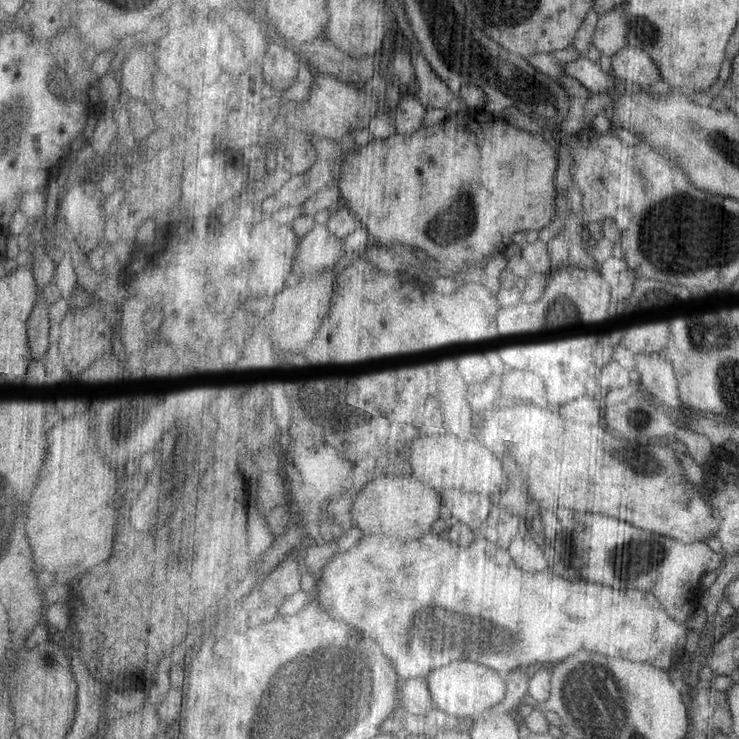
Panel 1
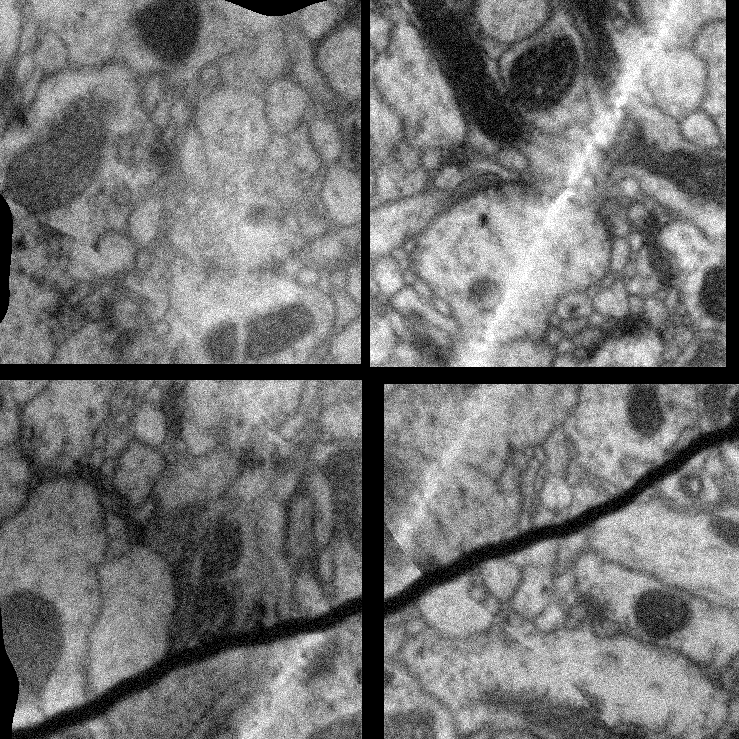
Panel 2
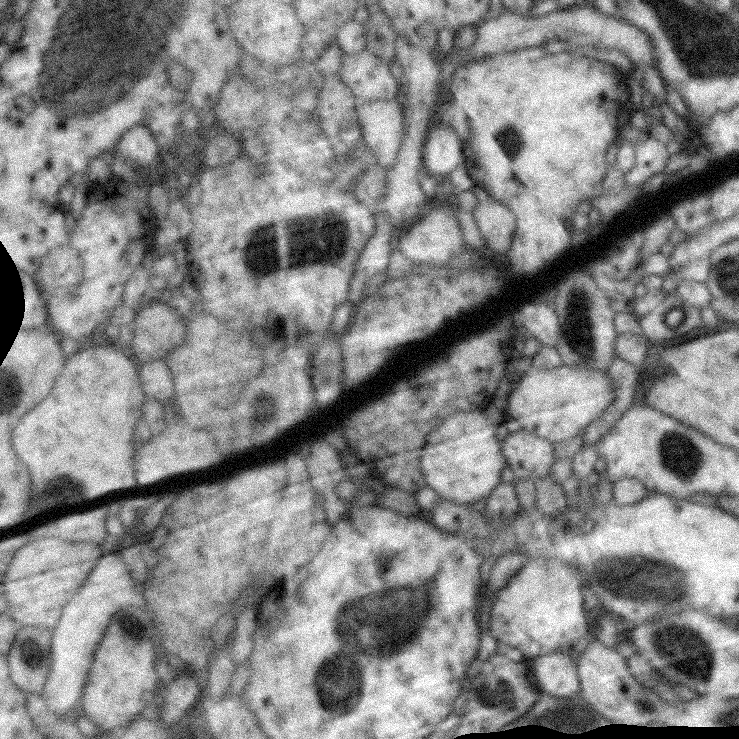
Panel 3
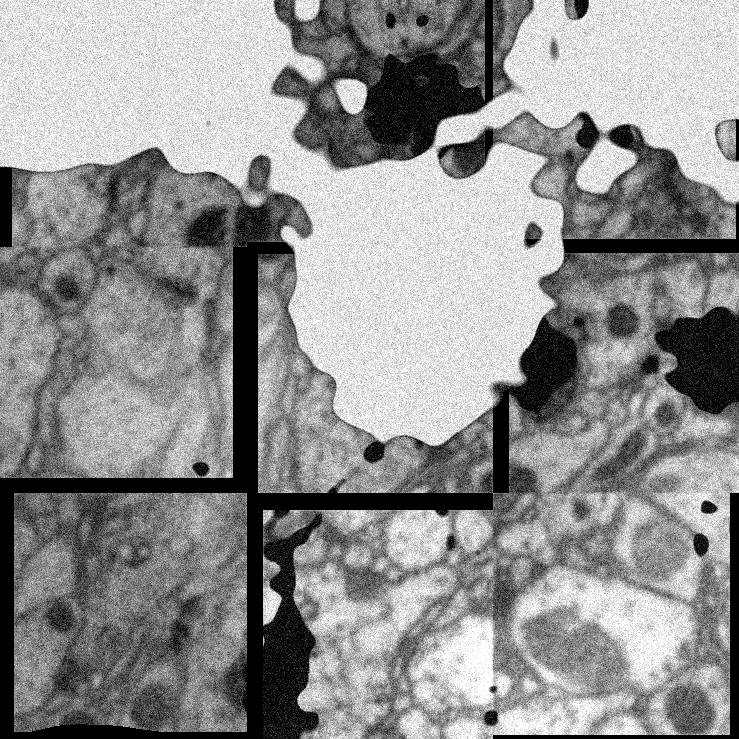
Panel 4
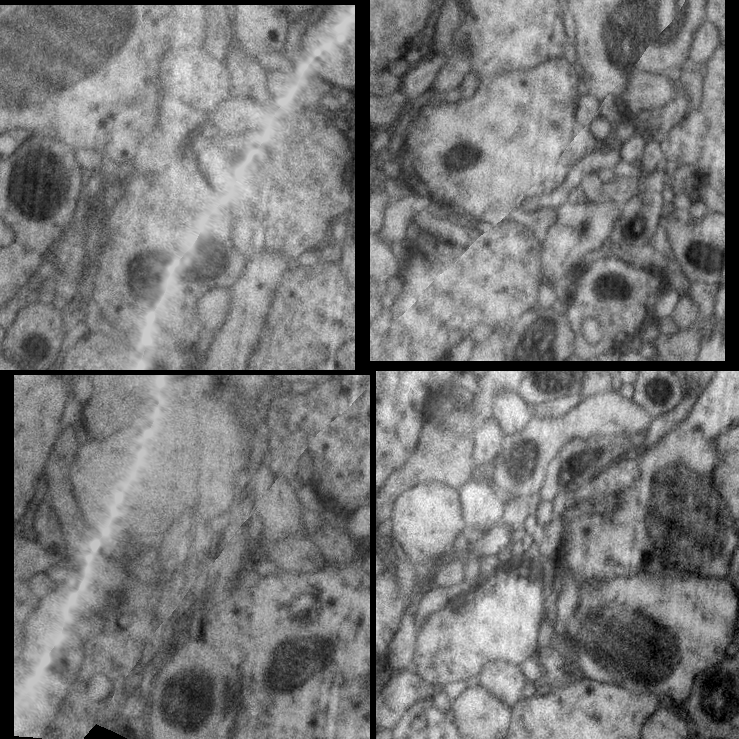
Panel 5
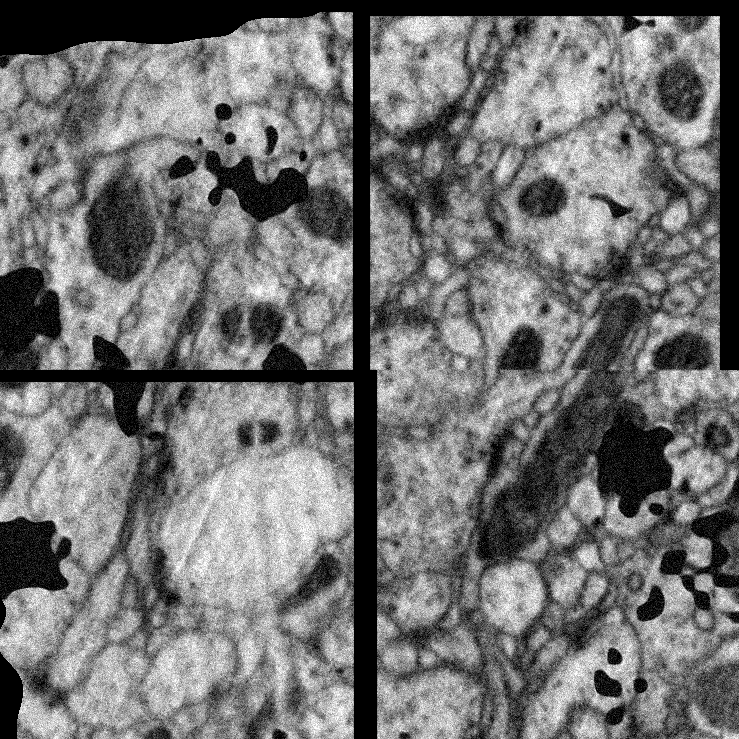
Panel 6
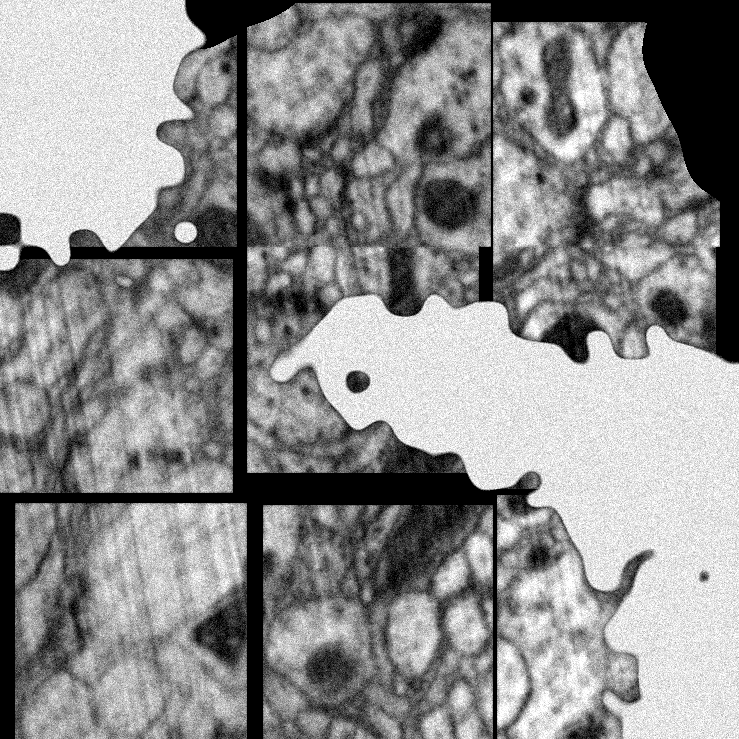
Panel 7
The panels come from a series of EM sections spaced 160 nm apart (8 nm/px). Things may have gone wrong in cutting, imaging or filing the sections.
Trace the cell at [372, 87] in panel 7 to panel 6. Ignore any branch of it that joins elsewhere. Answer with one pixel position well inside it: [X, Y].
[484, 29]

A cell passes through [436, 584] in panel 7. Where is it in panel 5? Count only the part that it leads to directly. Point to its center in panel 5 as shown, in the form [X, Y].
[489, 439]

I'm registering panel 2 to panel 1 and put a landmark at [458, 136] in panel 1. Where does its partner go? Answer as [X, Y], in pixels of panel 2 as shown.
[497, 206]

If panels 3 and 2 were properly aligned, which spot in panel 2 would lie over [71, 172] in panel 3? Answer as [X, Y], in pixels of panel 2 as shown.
[64, 276]

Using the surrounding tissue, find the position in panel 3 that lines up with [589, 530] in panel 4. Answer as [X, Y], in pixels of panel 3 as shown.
[681, 462]

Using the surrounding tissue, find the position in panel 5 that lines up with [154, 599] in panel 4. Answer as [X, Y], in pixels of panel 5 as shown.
[138, 639]

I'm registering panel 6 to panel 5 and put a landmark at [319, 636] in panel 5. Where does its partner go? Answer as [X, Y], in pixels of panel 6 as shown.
[404, 714]

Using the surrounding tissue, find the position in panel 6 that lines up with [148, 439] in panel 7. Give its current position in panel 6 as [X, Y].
[262, 410]

